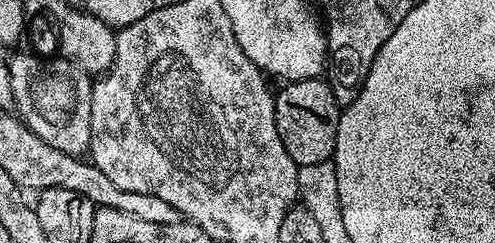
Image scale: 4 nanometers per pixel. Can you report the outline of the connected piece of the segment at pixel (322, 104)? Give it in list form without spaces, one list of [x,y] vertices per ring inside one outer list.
[[[321,77],[295,79],[286,82],[282,87],[285,88],[281,92],[278,90],[273,100],[275,125],[279,129],[283,149],[287,149],[291,161],[302,167],[332,160],[342,108],[337,106],[328,82]]]

